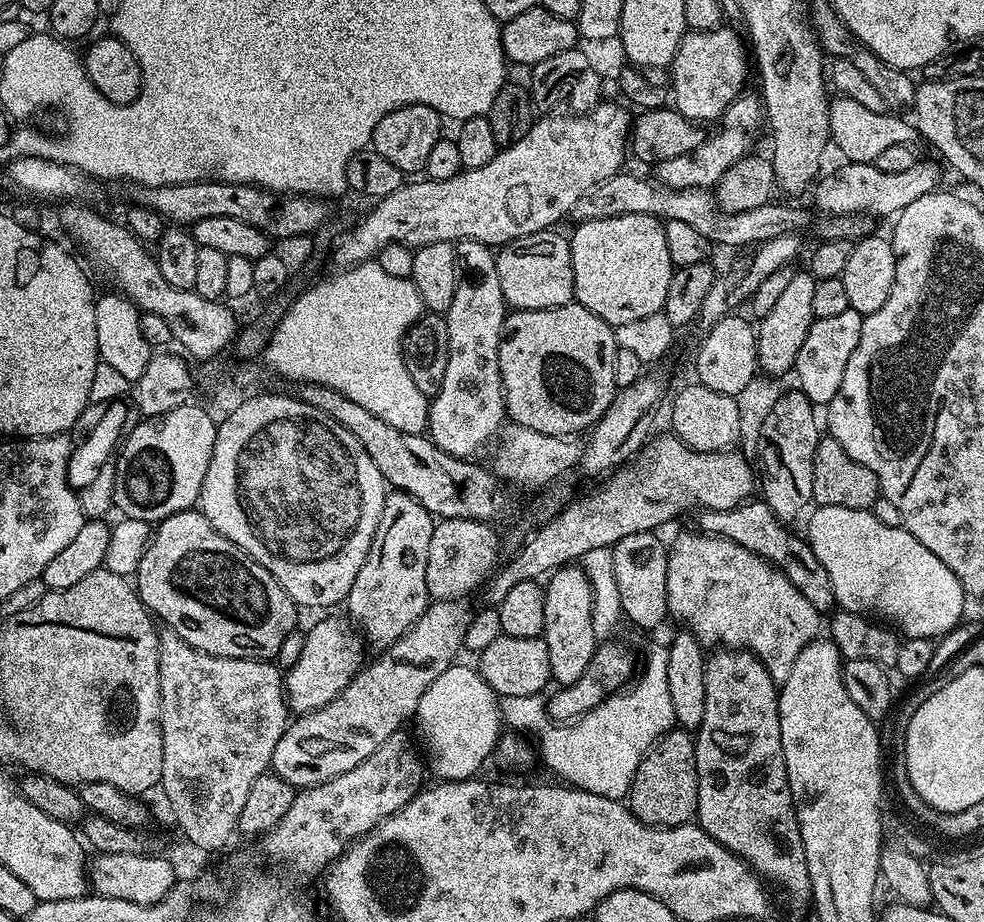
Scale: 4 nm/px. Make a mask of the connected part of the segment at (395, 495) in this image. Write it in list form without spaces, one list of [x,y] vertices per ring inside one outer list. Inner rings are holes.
[[[392,490],[385,495],[382,518],[370,542],[366,562],[350,586],[346,607],[363,639],[376,650],[389,648],[422,618],[430,597],[426,586],[426,557],[430,555],[430,538],[434,527],[432,513],[409,492]]]

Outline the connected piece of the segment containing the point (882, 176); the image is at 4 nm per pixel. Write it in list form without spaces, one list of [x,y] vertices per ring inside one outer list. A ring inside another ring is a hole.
[[[918,162],[914,166],[910,166],[910,170],[906,170],[903,174],[886,174],[882,170],[878,170],[875,163],[845,163],[843,165],[845,168],[841,172],[836,172],[833,176],[828,177],[825,175],[815,185],[815,211],[817,213],[819,211],[825,212],[823,215],[828,218],[856,213],[867,214],[873,218],[880,218],[880,216],[895,217],[903,208],[910,206],[910,202],[922,198],[922,194],[930,194],[941,187],[941,165],[936,164]]]

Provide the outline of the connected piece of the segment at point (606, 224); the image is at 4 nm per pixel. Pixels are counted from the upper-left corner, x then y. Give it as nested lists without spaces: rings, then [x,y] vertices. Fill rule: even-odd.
[[[622,214],[618,218],[582,220],[570,232],[575,303],[586,306],[610,325],[634,322],[663,309],[674,265],[666,250],[664,225],[655,216]]]

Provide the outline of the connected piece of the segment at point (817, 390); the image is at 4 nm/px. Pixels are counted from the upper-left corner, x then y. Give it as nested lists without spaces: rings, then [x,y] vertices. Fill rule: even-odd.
[[[848,308],[843,314],[830,318],[813,319],[810,331],[798,349],[798,358],[794,369],[794,377],[799,391],[810,398],[813,406],[826,406],[838,394],[838,386],[842,386],[842,378],[846,374],[846,362],[850,362],[850,354],[858,347],[858,338],[862,338],[862,322],[864,316],[858,310]]]

